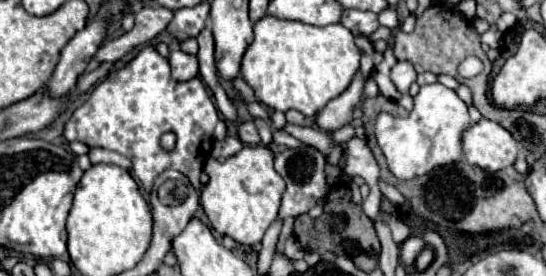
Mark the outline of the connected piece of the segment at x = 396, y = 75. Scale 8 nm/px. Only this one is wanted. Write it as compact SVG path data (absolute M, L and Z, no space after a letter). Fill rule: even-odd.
M397 62L393 68L391 68L391 80L393 84L397 86L397 90L401 94L405 94L409 90L409 86L415 82L415 70L409 62Z

